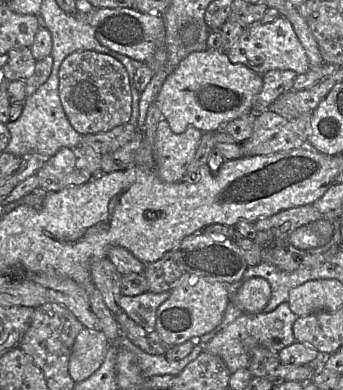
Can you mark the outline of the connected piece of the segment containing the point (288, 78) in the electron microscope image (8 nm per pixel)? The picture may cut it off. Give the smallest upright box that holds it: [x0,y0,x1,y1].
[251,69,297,112]

